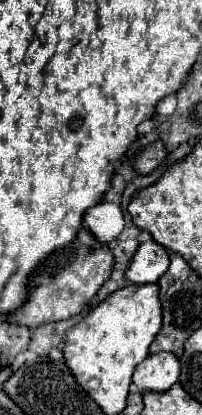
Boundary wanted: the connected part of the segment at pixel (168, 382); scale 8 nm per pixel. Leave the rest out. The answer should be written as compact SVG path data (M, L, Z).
M153 353L147 361L139 363L135 369L133 383L141 391L167 391L173 383L179 381L181 375L181 361L173 353Z

